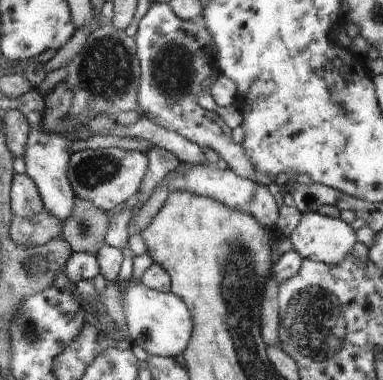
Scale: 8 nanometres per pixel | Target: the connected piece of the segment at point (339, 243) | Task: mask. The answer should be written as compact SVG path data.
M318 211L302 214L289 239L294 250L302 259L307 258L329 265L337 265L341 259L350 255L355 243L357 243L356 231L351 229L349 224L343 222L340 217L333 219L333 217L321 215Z

